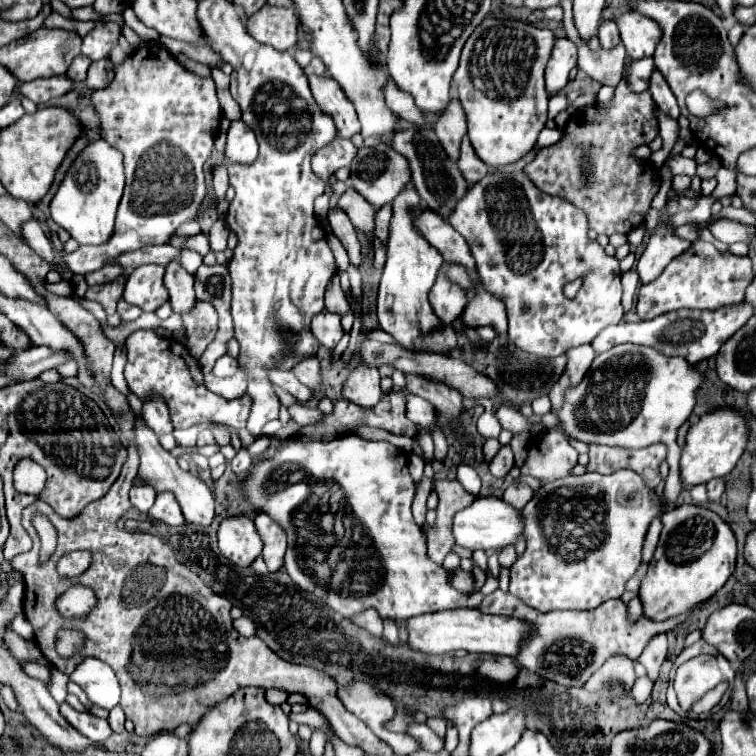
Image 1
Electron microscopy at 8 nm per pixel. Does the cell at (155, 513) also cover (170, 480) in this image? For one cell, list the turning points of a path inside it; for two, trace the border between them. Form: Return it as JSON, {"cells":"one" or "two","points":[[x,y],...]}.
{"cells":"two","points":[[157,492],[169,491],[174,493],[176,501],[178,501],[180,507],[182,508],[182,513],[186,523]]}

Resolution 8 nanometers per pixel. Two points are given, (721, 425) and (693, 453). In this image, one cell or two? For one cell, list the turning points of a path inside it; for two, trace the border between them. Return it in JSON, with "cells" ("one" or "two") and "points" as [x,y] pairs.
{"cells":"one","points":[[707,442]]}

